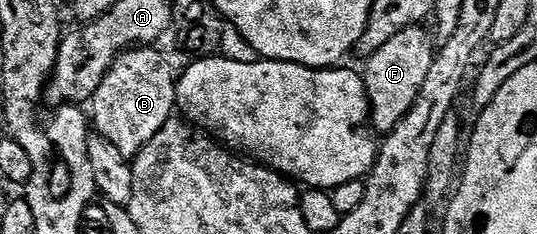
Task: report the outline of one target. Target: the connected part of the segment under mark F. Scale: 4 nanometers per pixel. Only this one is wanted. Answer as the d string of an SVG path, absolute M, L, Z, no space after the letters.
M415 26L402 30L365 61L366 94L372 109L372 124L379 133L382 131L382 134L389 134L393 131L412 110L421 87L424 86L436 53L436 44L434 46L430 41L430 36L424 28Z

